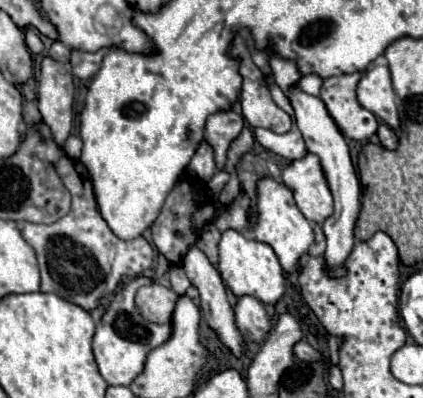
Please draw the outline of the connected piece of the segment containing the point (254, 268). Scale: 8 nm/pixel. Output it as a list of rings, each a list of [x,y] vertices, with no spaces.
[[[228,229],[226,233],[222,233],[218,271],[224,279],[224,283],[230,287],[230,291],[236,297],[250,295],[266,305],[276,305],[286,291],[286,285],[284,285],[286,277],[284,277],[282,265],[276,257],[276,253],[270,249],[270,245],[260,243],[260,241],[250,241],[234,229]]]

